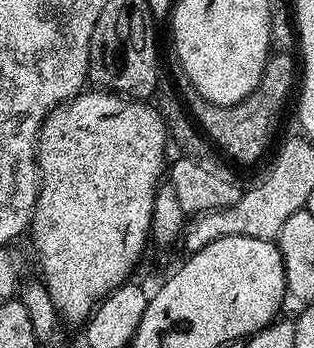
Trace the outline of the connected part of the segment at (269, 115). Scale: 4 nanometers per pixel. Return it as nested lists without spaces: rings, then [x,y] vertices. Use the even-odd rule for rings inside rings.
[[[169,51],[168,66],[173,76],[175,87],[199,129],[207,139],[216,147],[224,150],[234,161],[240,164],[252,164],[258,161],[268,150],[280,122],[282,112],[288,102],[292,86],[296,84],[298,66],[288,52],[275,51],[267,57],[265,68],[262,71],[257,88],[246,99],[230,107],[208,102],[192,86],[191,79],[184,74],[184,66],[180,65],[179,56],[174,51]]]

